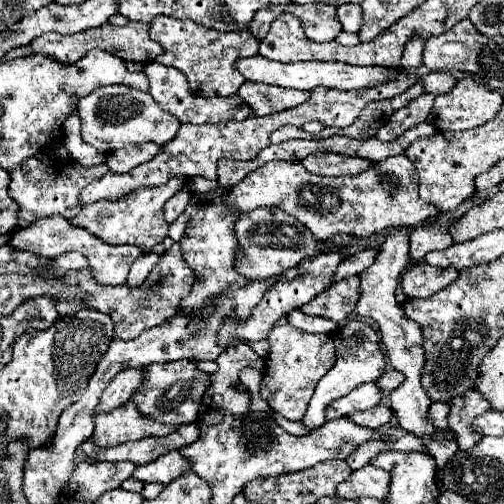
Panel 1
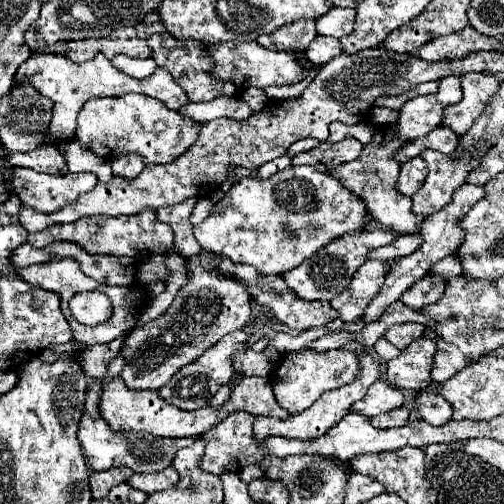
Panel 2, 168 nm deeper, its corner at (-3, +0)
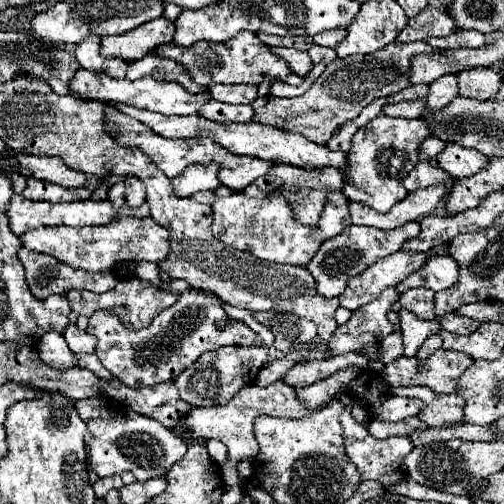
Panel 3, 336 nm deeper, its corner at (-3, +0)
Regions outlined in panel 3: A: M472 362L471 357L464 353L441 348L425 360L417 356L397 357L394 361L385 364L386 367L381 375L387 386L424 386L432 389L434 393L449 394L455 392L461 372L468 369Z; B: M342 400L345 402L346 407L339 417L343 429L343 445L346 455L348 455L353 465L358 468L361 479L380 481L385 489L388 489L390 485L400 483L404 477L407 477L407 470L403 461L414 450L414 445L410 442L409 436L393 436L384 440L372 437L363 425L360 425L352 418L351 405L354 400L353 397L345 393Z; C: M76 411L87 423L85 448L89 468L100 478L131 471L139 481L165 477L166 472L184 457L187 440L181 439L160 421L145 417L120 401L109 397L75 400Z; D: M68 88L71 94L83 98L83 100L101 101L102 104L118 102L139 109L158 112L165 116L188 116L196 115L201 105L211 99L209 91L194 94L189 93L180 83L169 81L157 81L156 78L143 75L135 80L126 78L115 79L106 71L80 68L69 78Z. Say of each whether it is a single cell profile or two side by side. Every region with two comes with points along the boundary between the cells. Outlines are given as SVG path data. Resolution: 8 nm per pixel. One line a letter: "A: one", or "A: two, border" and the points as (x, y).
A: one
B: one
C: one
D: one

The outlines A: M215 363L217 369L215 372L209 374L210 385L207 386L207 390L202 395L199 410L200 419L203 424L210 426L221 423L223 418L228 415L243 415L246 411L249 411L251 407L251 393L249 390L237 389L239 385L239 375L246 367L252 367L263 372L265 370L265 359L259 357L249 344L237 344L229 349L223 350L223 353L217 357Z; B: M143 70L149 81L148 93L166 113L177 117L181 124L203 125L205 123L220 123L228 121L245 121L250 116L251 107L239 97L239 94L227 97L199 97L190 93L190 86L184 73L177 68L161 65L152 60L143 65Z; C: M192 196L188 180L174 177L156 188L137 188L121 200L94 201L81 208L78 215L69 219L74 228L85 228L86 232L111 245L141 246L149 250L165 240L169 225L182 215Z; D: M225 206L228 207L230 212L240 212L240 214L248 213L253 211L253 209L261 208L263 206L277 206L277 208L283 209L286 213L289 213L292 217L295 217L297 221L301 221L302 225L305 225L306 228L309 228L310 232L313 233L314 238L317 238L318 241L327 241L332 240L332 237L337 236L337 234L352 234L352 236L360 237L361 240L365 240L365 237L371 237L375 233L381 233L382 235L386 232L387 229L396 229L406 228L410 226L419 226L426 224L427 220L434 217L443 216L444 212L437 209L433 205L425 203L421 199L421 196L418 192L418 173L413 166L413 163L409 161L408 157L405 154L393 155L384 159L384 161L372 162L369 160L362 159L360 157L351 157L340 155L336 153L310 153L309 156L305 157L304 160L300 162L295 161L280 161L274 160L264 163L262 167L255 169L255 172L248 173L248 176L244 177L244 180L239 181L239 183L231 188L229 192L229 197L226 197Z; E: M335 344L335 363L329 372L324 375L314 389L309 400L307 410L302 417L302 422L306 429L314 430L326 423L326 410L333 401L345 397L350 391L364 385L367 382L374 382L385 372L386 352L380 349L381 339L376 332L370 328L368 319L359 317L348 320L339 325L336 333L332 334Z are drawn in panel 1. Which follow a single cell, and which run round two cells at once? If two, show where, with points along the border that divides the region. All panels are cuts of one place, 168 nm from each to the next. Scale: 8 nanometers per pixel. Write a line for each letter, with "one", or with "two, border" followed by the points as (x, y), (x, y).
A: one
B: one
C: two, border (187, 186), (173, 194), (164, 203), (164, 218), (169, 223)
D: two, border (299, 162), (310, 172), (326, 176), (355, 175), (364, 171), (372, 162)
E: one

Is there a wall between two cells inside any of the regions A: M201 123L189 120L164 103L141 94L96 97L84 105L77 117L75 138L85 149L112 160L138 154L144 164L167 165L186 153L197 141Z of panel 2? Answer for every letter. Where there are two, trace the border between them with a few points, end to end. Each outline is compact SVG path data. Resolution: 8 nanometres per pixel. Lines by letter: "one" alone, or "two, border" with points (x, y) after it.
A: one

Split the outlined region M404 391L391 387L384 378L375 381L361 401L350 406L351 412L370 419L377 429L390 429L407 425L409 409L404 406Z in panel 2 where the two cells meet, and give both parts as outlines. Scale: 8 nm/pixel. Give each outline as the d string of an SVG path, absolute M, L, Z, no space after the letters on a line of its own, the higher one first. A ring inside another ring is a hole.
M384 378L375 381L365 397L361 401L355 401L350 406L351 412L360 414L367 419L388 413L394 409L404 406L404 391L395 387L391 387Z
M403 406L388 413L381 413L381 415L372 417L370 423L372 426L377 427L377 429L404 427L409 422L410 414L409 409Z

